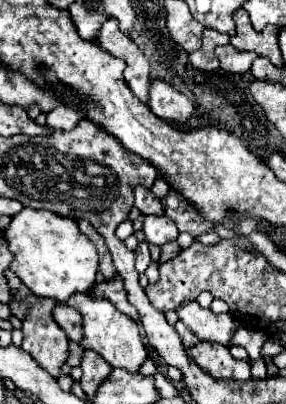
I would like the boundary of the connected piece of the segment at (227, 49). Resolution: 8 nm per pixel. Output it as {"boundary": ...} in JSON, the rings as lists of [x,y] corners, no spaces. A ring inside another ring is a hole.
{"boundary":[[[231,44],[217,46],[215,48],[215,56],[219,58],[223,70],[235,72],[235,74],[247,72],[251,68],[251,62],[257,58],[257,54],[253,54],[253,52],[239,52]]]}

